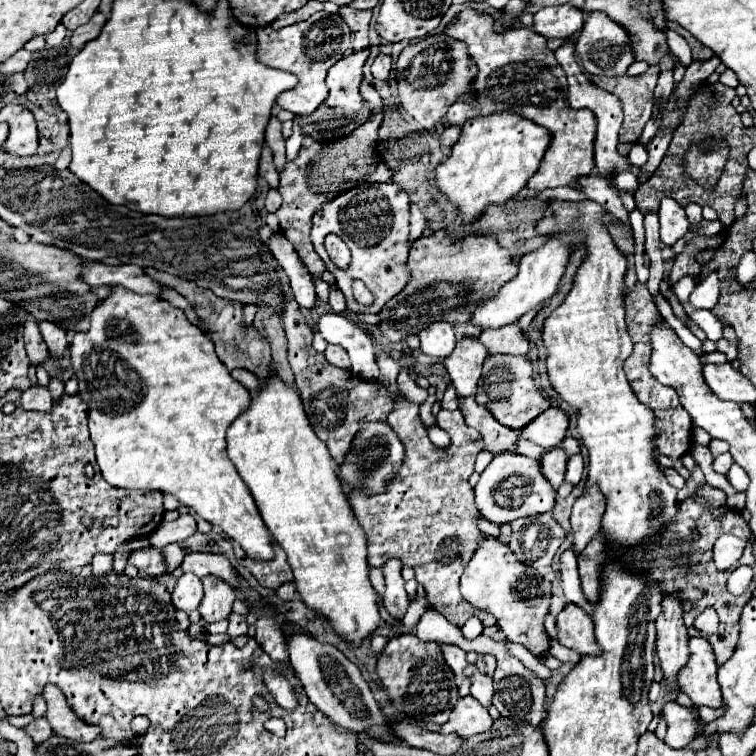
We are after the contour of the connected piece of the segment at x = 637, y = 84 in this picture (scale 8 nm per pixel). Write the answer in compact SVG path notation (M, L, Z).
M649 67L645 73L637 75L637 77L599 77L599 75L591 75L591 81L617 95L621 99L623 105L623 127L619 131L619 141L629 143L629 141L637 141L637 137L641 135L645 123L651 117L651 109L653 109L653 89L657 85L657 77L659 77L659 67Z

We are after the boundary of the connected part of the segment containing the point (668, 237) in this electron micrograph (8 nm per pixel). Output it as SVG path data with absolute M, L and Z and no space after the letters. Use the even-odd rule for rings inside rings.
M669 197L661 199L659 221L661 221L661 241L665 245L675 245L689 229L689 221L683 207Z

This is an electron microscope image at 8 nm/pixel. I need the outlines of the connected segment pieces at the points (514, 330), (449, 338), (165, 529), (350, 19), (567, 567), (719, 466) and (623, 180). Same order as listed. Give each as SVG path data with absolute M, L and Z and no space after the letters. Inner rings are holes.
M505 325L499 329L485 329L477 337L489 355L527 355L529 341L517 325Z
M431 323L419 333L419 339L421 339L421 351L437 359L445 359L447 355L451 355L457 343L453 325L449 323Z
M181 515L179 519L171 523L163 523L153 535L151 535L151 545L157 549L163 549L169 543L181 543L187 537L191 537L197 531L197 523L191 515Z
M341 5L341 7L339 7L339 15L341 15L343 21L349 25L351 33L353 33L353 37L355 37L355 51L367 49L367 47L369 47L367 29L369 29L371 11L359 11L359 9L355 9L355 7Z
M571 549L563 551L559 557L559 579L561 579L561 587L563 587L567 601L575 603L575 605L583 607L587 613L591 613L593 607L583 597L583 591L579 585L579 573L577 573L577 557Z
M723 453L723 455L719 455L719 457L715 457L715 461L713 461L713 469L717 471L717 473L727 473L729 471L729 467L731 467L731 463L733 463L733 459L731 459L731 455L729 453Z
M629 171L617 175L617 177L615 177L615 183L617 183L619 189L625 189L625 191L631 193L631 195L633 195L635 189L639 187L639 179L637 179L633 173L629 173Z

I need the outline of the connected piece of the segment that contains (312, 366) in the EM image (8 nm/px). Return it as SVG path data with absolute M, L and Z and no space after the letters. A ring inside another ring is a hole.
M277 263L277 275L281 279L281 289L283 289L281 295L285 295L285 307L281 309L281 317L283 317L283 325L285 325L287 343L289 343L287 359L295 373L295 385L301 393L305 413L311 421L313 431L327 445L327 449L331 451L331 457L337 463L341 463L343 455L349 451L349 445L351 445L353 435L357 433L361 421L375 421L375 419L385 421L387 413L393 409L391 399L387 395L387 389L379 381L357 379L357 375L353 375L347 369L339 369L339 367L331 365L323 353L313 349L313 345L311 345L313 329L305 323L305 319L299 311L299 305L293 297L293 291L289 287L289 279L279 263ZM347 429L349 429L349 443L341 443L339 439L345 435Z

